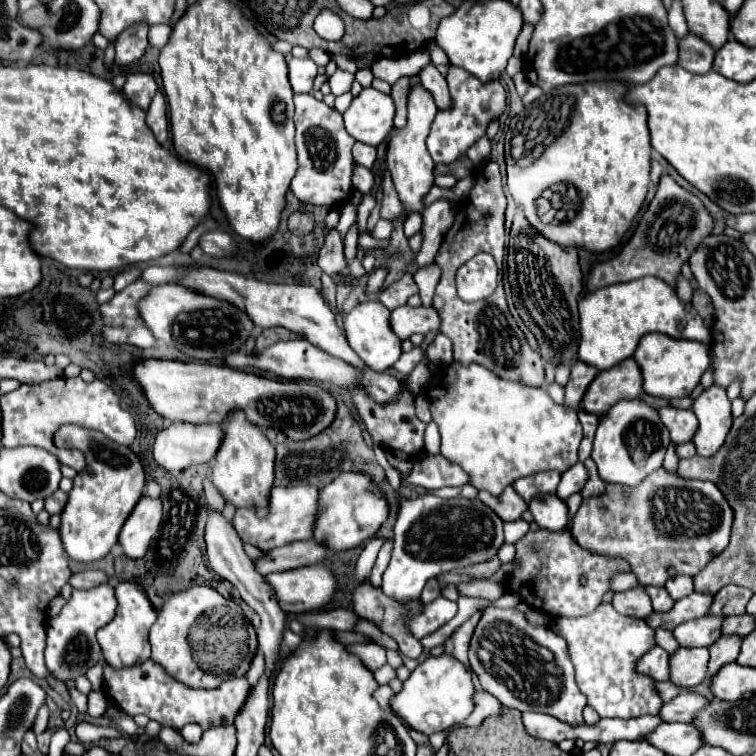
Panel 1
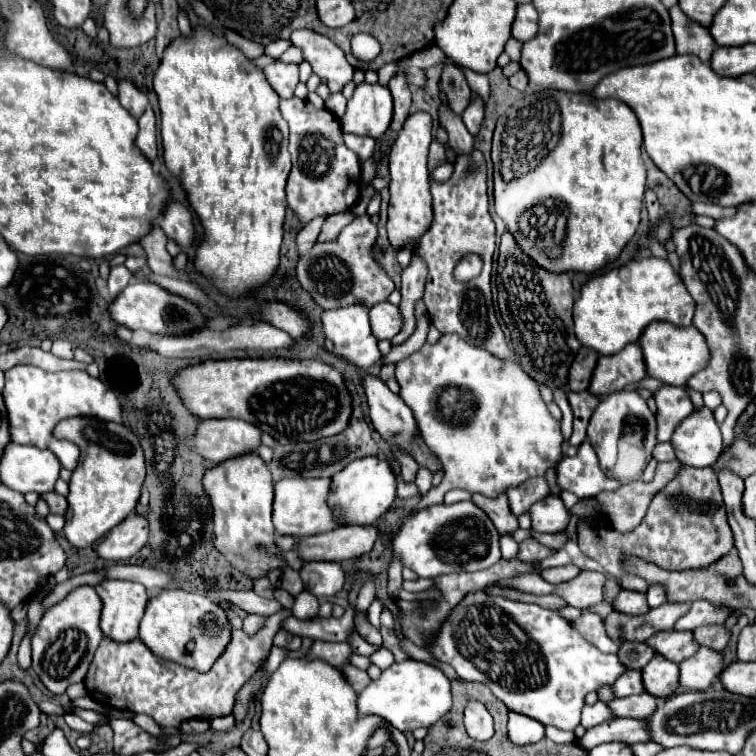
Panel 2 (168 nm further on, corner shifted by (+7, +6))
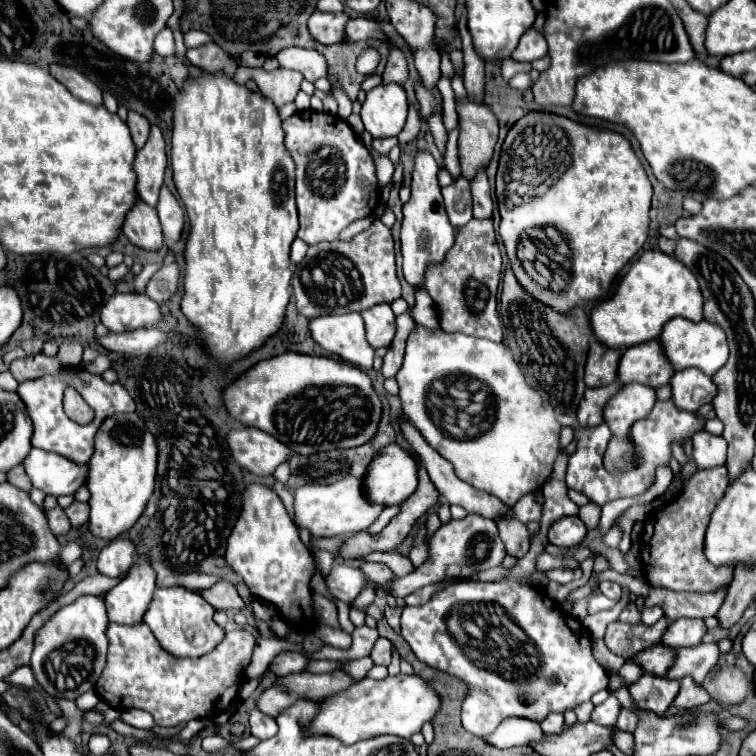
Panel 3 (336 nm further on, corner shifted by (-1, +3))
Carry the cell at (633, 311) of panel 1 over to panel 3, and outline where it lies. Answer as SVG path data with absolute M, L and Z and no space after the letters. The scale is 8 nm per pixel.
M648 250L630 266L616 292L592 308L590 326L600 344L624 350L654 340L660 334L660 326L676 316L690 322L702 320L702 294L696 278L680 260L660 250Z

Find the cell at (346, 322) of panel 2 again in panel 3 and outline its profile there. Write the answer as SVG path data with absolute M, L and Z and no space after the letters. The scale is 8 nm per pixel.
M360 312L342 316L318 316L310 320L312 338L330 354L362 370L372 370L374 348L366 340L364 320Z

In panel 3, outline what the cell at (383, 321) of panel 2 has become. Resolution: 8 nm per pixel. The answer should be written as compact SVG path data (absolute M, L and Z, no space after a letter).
M378 304L374 308L368 308L362 312L362 316L366 324L366 340L372 344L372 348L390 346L396 332L396 316L390 304Z

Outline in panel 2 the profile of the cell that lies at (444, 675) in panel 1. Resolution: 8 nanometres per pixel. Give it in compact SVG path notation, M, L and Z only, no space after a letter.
M404 659L384 669L378 679L372 679L370 685L362 691L362 695L358 693L356 705L358 705L358 717L378 715L392 727L400 729L402 733L408 733L418 727L430 727L448 713L452 705L450 681L440 669L424 661Z

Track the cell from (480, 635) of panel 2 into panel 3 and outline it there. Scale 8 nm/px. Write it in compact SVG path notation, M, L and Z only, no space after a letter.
M562 448L554 470L546 484L542 486L544 508L540 520L540 532L534 534L530 552L518 560L512 568L510 576L500 582L460 582L452 584L440 592L436 592L422 606L406 606L402 612L402 636L410 644L412 652L418 660L426 662L432 668L448 672L452 676L460 676L460 680L470 684L470 694L462 704L462 724L468 732L478 738L484 738L496 730L500 720L506 716L520 716L542 722L550 712L564 714L566 710L574 710L582 702L588 702L596 692L608 686L606 668L592 654L592 638L584 630L584 626L570 618L566 612L556 608L558 604L550 600L546 594L538 592L530 584L522 584L516 578L530 578L534 572L534 562L544 546L548 544L546 532L550 524L562 516L572 516L578 512L578 506L568 498L568 488L564 482L566 464L570 454Z

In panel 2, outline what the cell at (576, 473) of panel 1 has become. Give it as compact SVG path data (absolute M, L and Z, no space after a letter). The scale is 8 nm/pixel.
M588 439L578 447L578 453L574 457L562 457L556 471L560 489L572 491L578 499L596 497L596 493L616 491L620 487L620 481L608 479L602 473Z

